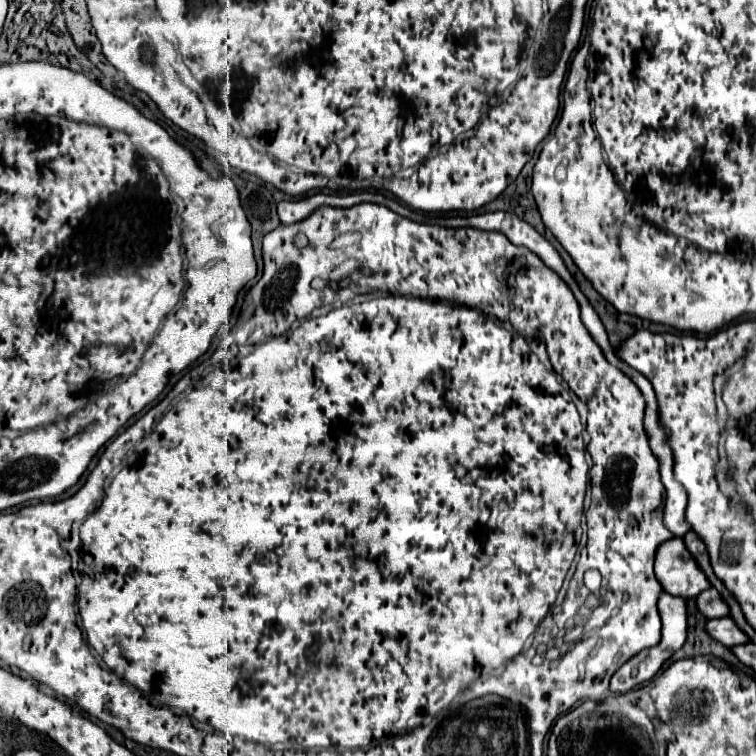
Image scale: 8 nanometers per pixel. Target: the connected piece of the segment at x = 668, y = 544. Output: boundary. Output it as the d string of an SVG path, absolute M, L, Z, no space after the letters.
M679 537L665 541L657 549L655 575L669 595L683 599L695 599L701 591L711 587L705 573L695 563L695 557L687 553L687 547Z

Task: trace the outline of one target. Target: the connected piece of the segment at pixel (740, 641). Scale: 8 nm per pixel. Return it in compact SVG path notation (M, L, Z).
M721 617L721 619L709 619L707 621L707 631L713 639L721 641L727 647L735 645L745 645L749 643L749 637L737 627L737 623L731 617Z

